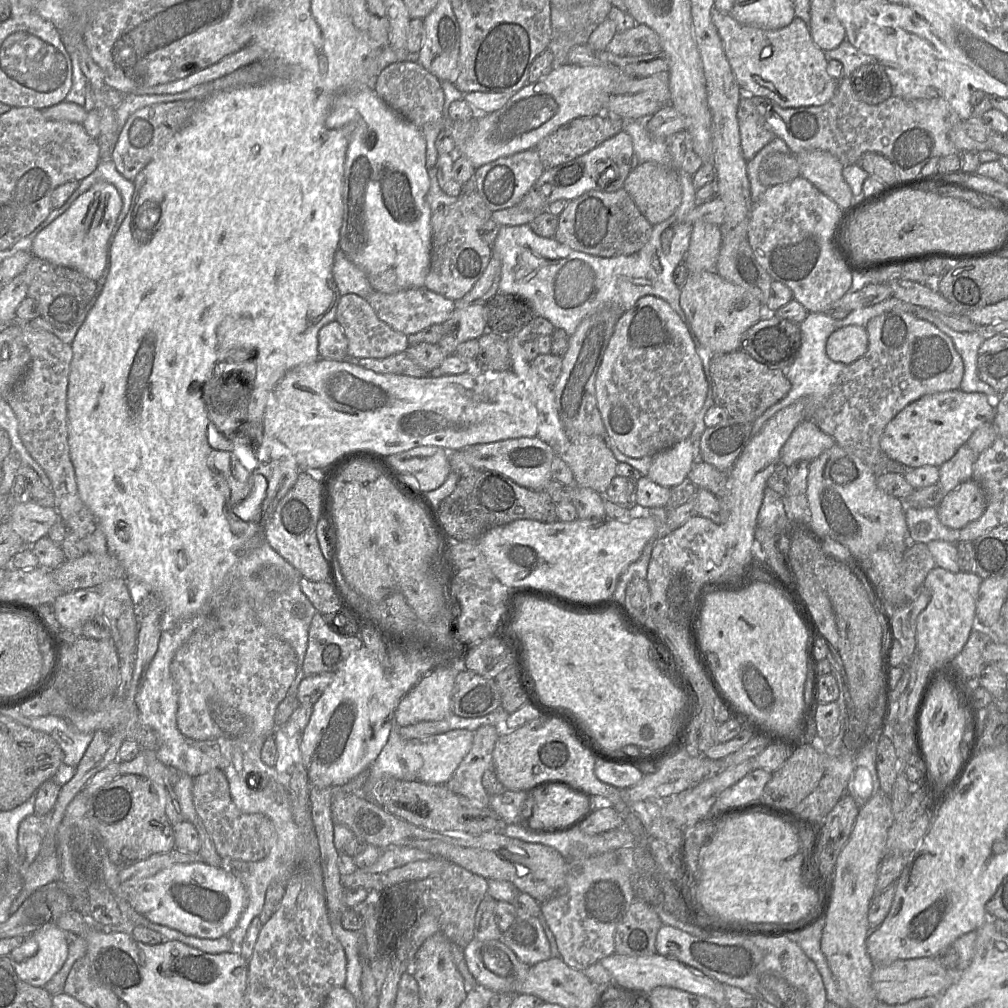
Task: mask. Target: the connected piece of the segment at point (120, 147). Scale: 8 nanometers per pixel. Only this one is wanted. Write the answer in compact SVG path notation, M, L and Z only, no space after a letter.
M182 100L145 106L132 113L120 130L111 160L118 172L130 181L152 160L155 154L189 123L194 104L199 100Z

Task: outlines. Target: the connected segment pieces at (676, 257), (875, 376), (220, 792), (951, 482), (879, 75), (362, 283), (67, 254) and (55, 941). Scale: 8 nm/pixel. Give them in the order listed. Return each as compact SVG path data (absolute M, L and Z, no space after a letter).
M682 170L676 171L682 191L681 202L668 219L652 226L648 242L636 253L610 258L585 254L558 242L554 237L536 235L529 224L501 226L491 249L492 254L501 261L498 293L524 298L532 306L536 317L547 319L556 329L563 329L568 336L575 332L584 318L603 307L620 307L624 313L646 295L665 300L685 324L703 364L708 383L705 402L695 417L694 428L689 437L693 444L696 437L701 439L707 428L704 416L713 400L713 381L709 368L713 354L699 342L680 306L680 288L673 281L674 269L683 262L689 247L693 224L689 221L689 213L696 206L696 189L692 176Z
M909 312L883 313L870 320L865 329L868 335L866 353L859 360L846 365L828 399L815 410L812 421L841 448L864 462L877 477L888 473L904 475L911 468L890 459L880 447L880 438L887 424L907 405L923 396L959 390L964 375L963 360L949 336L932 323Z
M213 769L193 778L192 798L198 817L222 861L259 861L275 846L278 836L272 821L263 814L242 813L232 801L228 781L222 771Z
M966 443L957 450L950 460L939 467L938 484L942 488L944 495L972 479L973 465L978 456Z
M878 63L861 66L849 79L855 96L869 105L880 104L892 96L888 76Z
M339 248L334 255L332 274L341 296L353 293L367 301L370 294L375 291L365 273L353 264Z
M104 181L92 185L32 242L32 255L56 265L73 268L97 281L107 263L107 242L121 211L122 200L117 188Z
M47 923L27 936L8 957L22 981L44 987L64 965L68 948L68 933L54 923Z

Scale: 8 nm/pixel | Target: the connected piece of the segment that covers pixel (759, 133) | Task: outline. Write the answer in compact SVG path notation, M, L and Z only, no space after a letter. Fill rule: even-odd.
M753 95L742 96L737 108L741 152L746 161L751 160L759 150L776 138L751 96Z

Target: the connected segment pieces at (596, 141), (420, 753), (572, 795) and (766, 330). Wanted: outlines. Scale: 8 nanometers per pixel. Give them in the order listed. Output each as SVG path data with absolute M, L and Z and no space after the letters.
M605 113L590 117L576 118L559 127L543 138L534 148L539 154L544 170L569 162L600 145L605 140L621 132L624 120Z
M455 729L425 738L411 739L407 741L402 750L402 759L410 772L418 773L418 781L435 785L445 784L469 752L473 737L473 731Z
M550 785L531 794L535 801L529 820L531 827L548 827L567 824L580 819L594 806L589 794L571 788Z
M772 313L743 333L739 350L770 369L787 370L795 361L800 346L799 324Z

